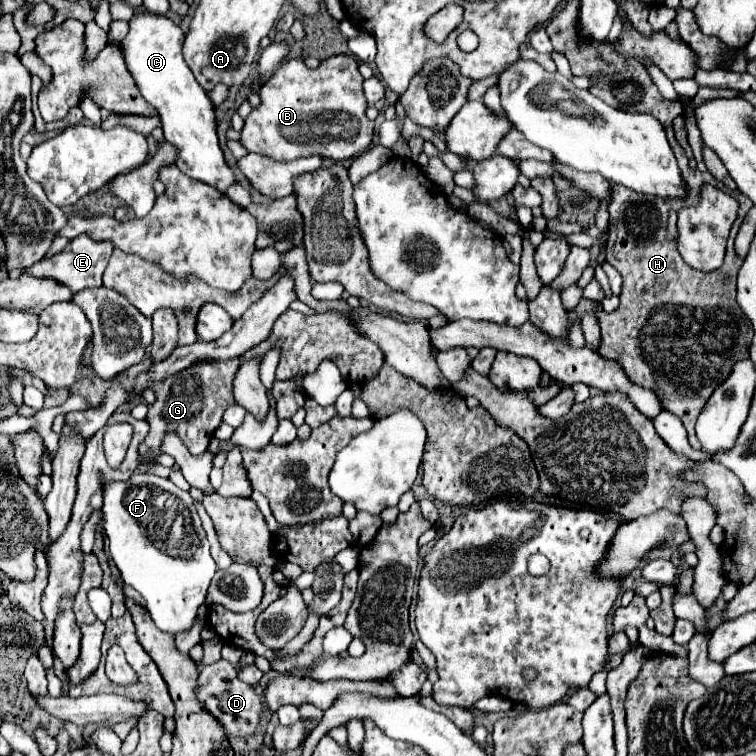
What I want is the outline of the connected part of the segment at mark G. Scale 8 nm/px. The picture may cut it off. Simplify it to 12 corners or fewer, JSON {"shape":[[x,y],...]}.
{"shape":[[240,359],[198,363],[152,385],[144,465],[176,433],[192,455],[208,449],[236,405]]}

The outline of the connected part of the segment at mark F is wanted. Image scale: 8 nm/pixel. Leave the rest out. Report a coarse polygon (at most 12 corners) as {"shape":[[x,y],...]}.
{"shape":[[134,473],[102,525],[156,627],[194,625],[216,563],[192,495]]}

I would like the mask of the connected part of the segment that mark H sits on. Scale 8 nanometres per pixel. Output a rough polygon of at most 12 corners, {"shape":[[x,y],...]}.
{"shape":[[610,187],[624,283],[598,353],[694,423],[742,349],[734,251],[676,249],[682,199]]}

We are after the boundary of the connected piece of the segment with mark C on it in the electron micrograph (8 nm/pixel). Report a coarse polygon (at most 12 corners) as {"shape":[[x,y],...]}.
{"shape":[[136,13],[126,67],[158,111],[184,175],[224,193],[234,175],[214,105],[182,57],[184,31]]}

